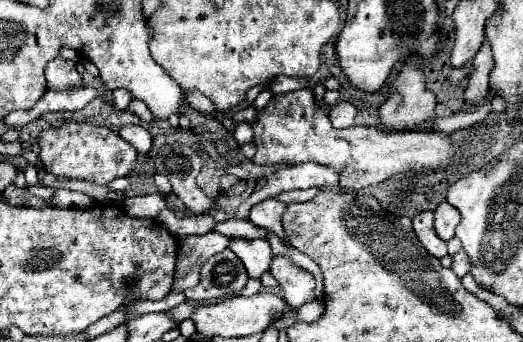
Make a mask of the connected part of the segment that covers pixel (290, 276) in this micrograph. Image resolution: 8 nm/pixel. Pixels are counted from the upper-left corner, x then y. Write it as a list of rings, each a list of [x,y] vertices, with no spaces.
[[[273,257],[271,261],[271,275],[281,283],[281,291],[285,295],[285,301],[293,307],[299,307],[307,301],[313,301],[313,289],[315,279],[309,271],[297,267],[287,257]]]

